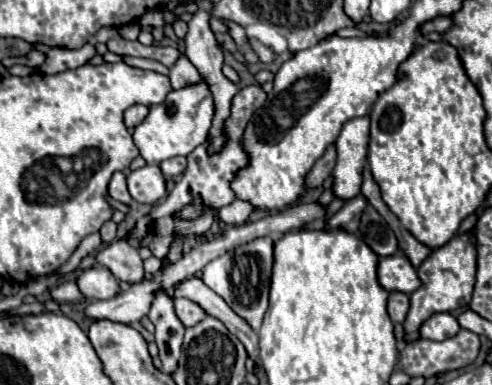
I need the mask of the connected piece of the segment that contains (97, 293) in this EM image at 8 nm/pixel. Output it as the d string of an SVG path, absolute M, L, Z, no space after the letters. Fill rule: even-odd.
M94 266L84 270L78 276L78 286L80 292L88 298L88 300L106 300L106 298L114 298L120 290L120 282L116 280L116 276L104 268L104 266Z

